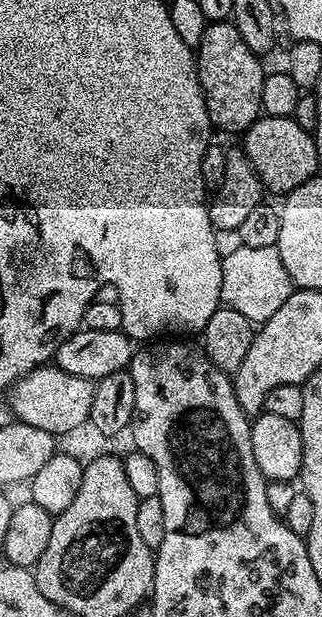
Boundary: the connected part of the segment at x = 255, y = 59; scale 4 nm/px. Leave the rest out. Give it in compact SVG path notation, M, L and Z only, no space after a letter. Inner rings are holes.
M228 20L209 21L199 46L195 47L194 57L209 123L215 129L217 126L236 135L253 126L262 114L260 105L266 67L253 50L246 48L246 40L238 36L238 28Z

